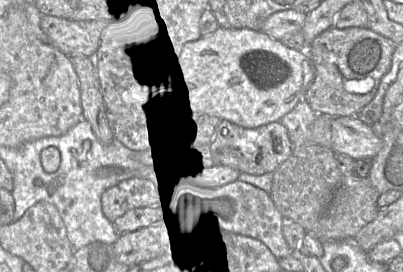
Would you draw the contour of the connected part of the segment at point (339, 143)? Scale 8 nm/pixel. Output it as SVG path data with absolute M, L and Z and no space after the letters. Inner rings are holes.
M355 116L333 117L331 131L331 149L354 160L373 159L382 147L382 140L372 127Z

